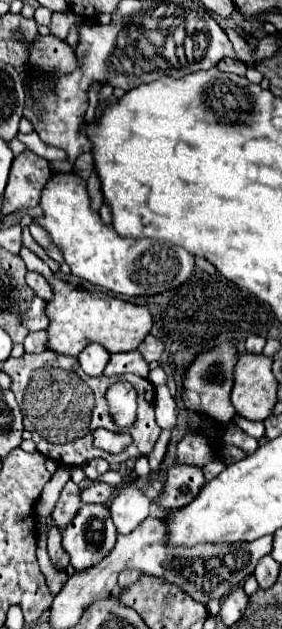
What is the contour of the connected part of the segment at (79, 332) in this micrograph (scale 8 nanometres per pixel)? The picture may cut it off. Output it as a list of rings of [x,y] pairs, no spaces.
[[[22,247],[20,257],[24,259],[28,271],[40,273],[52,287],[52,299],[44,307],[44,313],[50,321],[50,325],[46,329],[48,331],[46,349],[62,353],[62,355],[78,355],[84,351],[86,345],[100,343],[110,353],[124,353],[124,351],[136,349],[140,345],[140,341],[144,341],[144,337],[150,333],[152,315],[146,307],[122,301],[122,299],[102,293],[102,291],[78,289],[62,279],[56,279],[52,275],[52,271],[48,269],[48,265],[26,247]]]

